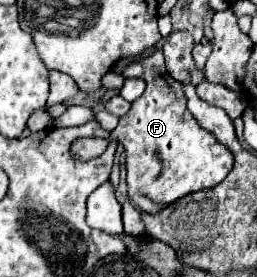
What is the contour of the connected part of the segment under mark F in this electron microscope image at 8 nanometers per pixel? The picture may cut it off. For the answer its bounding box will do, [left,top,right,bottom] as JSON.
[112,50,232,212]

